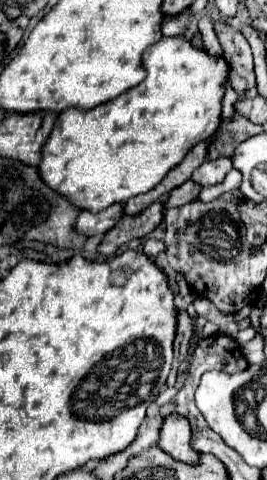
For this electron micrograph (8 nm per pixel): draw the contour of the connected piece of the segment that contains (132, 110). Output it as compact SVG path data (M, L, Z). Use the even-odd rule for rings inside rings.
M163 37L143 51L143 67L147 77L115 101L91 111L67 109L59 113L47 143L41 149L41 161L37 165L39 177L47 187L81 211L99 213L113 203L125 203L135 195L151 191L169 169L179 165L193 145L211 137L221 125L223 81L229 79L229 65L223 57L209 57L205 51L195 49L187 39Z

